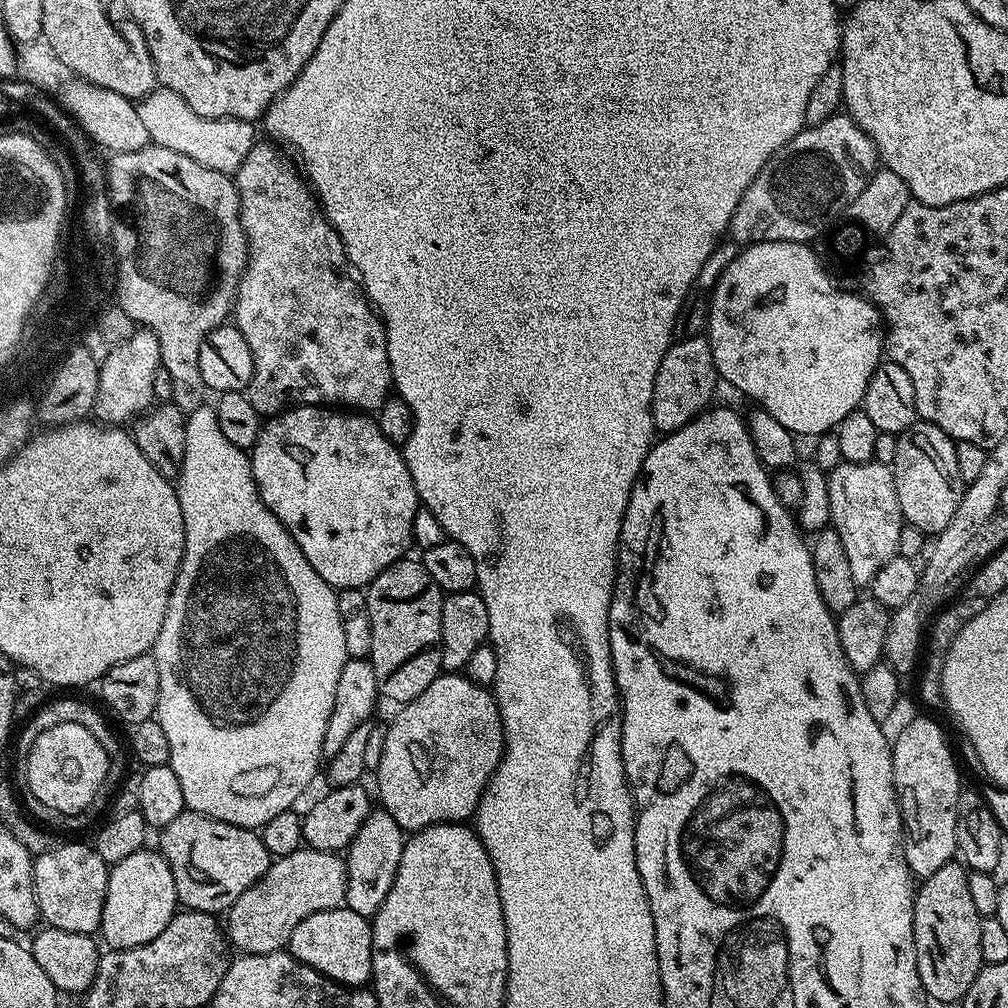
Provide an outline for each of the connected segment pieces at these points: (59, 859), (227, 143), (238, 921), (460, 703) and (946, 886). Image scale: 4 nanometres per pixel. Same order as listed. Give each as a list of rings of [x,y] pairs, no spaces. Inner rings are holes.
[[[60,842],[49,852],[39,853],[32,861],[39,919],[49,928],[70,930],[74,934],[95,933],[102,922],[109,871],[110,866],[96,853],[91,843]]]
[[[163,86],[157,87],[155,92],[139,101],[137,112],[155,147],[186,154],[186,158],[194,158],[194,162],[202,162],[202,166],[210,170],[235,174],[246,154],[250,154],[250,150],[258,143],[258,136],[252,129],[255,128],[253,121],[215,120],[194,114],[194,110],[186,106],[186,98]]]
[[[302,846],[294,854],[275,857],[264,877],[226,913],[226,936],[231,947],[241,953],[270,954],[287,949],[294,926],[310,914],[338,908],[344,904],[346,894],[346,870],[344,860],[335,852],[323,852]]]
[[[441,674],[418,694],[418,698],[397,712],[400,713],[393,718],[392,724],[387,725],[381,764],[374,772],[380,783],[383,811],[390,813],[394,822],[408,834],[431,824],[471,821],[488,779],[504,759],[504,723],[500,720],[500,707],[496,705],[495,696],[489,689],[470,682],[463,674]]]
[[[950,862],[942,870],[923,877],[924,884],[915,889],[912,905],[914,946],[918,962],[918,978],[925,997],[940,1004],[955,1005],[970,990],[974,978],[984,967],[980,922],[982,917],[974,910],[968,886],[969,869],[960,862]]]

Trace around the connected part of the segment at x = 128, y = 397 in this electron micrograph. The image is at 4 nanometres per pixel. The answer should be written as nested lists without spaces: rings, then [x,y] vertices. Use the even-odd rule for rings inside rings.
[[[137,327],[126,342],[109,347],[108,357],[100,360],[100,377],[98,378],[98,398],[94,409],[97,421],[109,426],[124,426],[135,421],[137,417],[153,407],[154,370],[158,367],[158,349],[156,335],[152,329]]]

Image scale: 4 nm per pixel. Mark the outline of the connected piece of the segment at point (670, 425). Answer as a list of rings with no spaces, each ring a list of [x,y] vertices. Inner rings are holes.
[[[703,335],[677,339],[666,350],[662,366],[658,366],[658,374],[654,378],[652,423],[655,431],[667,434],[689,424],[713,403],[716,384],[718,377],[707,339]]]

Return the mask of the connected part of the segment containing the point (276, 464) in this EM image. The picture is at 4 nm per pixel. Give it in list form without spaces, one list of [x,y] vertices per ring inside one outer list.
[[[292,406],[287,410],[271,417],[261,427],[256,444],[250,449],[250,459],[252,461],[252,477],[256,483],[258,494],[262,502],[286,526],[286,530],[298,542],[302,554],[306,554],[306,562],[318,570],[318,574],[330,587],[337,590],[345,588],[367,589],[378,574],[382,574],[394,563],[395,560],[401,559],[404,552],[412,544],[412,527],[414,526],[414,514],[418,507],[418,497],[416,487],[410,478],[410,470],[404,461],[403,451],[397,445],[391,444],[384,435],[375,419],[368,414],[352,414],[356,416],[347,416],[347,411],[333,410],[328,406]]]

